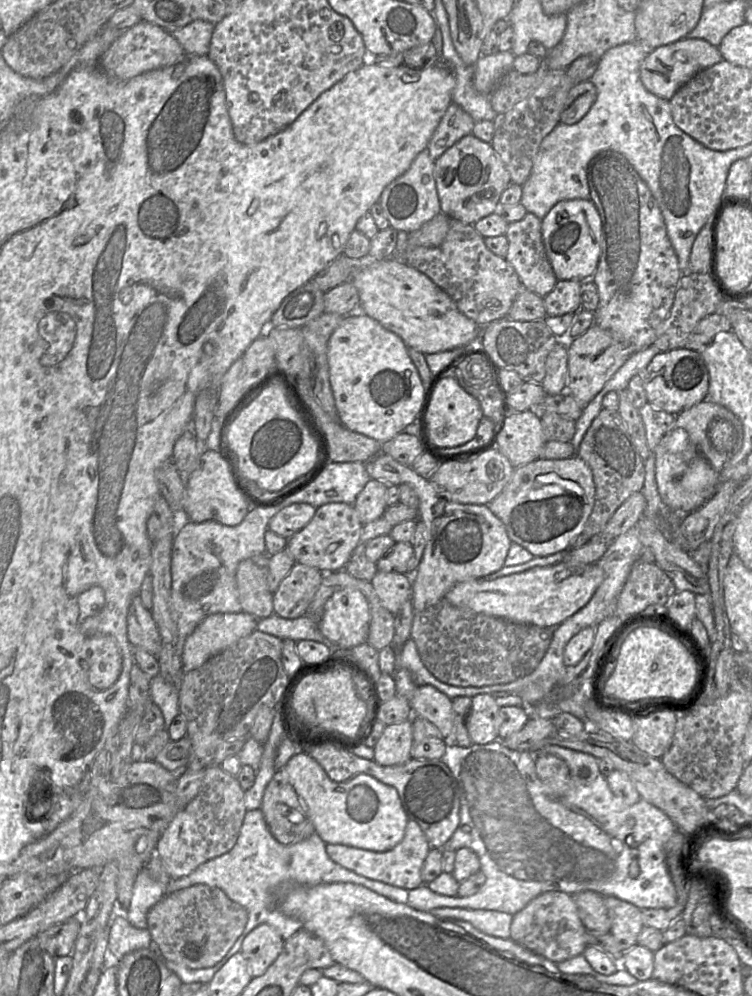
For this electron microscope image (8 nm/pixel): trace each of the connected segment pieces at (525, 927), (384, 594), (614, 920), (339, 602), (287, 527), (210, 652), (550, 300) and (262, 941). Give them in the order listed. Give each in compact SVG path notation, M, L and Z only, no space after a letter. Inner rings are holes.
M562 892L540 894L513 915L509 939L555 964L582 954L587 947L586 929L578 916L574 900Z
M377 571L370 581L381 604L393 615L411 599L412 576L402 573Z
M603 897L611 921L610 934L623 953L638 945L639 933L644 927L641 910L614 897Z
M357 589L335 591L324 605L317 626L327 639L341 649L351 649L368 638L371 613L365 596Z
M293 503L281 509L270 519L268 529L289 539L310 522L316 509L308 503Z
M244 611L207 616L185 640L183 672L200 667L212 656L251 634L257 629L258 620Z
M558 280L544 299L547 316L577 313L581 309L581 281Z
M267 924L255 927L244 939L242 953L252 978L263 975L277 959L285 940Z

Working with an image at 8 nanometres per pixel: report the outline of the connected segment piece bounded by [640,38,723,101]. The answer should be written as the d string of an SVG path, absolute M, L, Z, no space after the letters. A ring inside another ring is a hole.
M683 38L674 43L653 49L641 62L640 79L652 94L671 100L674 94L698 72L723 60L718 46L699 38Z

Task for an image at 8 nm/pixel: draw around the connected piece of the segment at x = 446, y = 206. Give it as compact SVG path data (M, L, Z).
M472 134L461 138L434 160L433 176L441 212L451 220L471 225L496 212L503 191L511 184L510 174L491 144Z

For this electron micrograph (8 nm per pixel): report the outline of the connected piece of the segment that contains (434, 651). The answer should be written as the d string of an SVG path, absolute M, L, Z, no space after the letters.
M446 599L415 613L411 638L424 666L439 681L460 687L513 682L531 674L544 657L553 629L509 622L459 608Z

